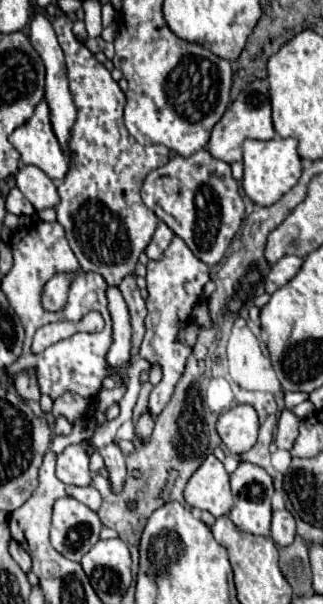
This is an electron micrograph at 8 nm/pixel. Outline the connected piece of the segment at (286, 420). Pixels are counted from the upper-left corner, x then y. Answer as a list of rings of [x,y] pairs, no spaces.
[[[291,409],[281,411],[279,427],[277,427],[277,433],[275,433],[275,445],[279,449],[291,449],[297,433],[299,433],[299,423],[301,423],[301,419]]]

